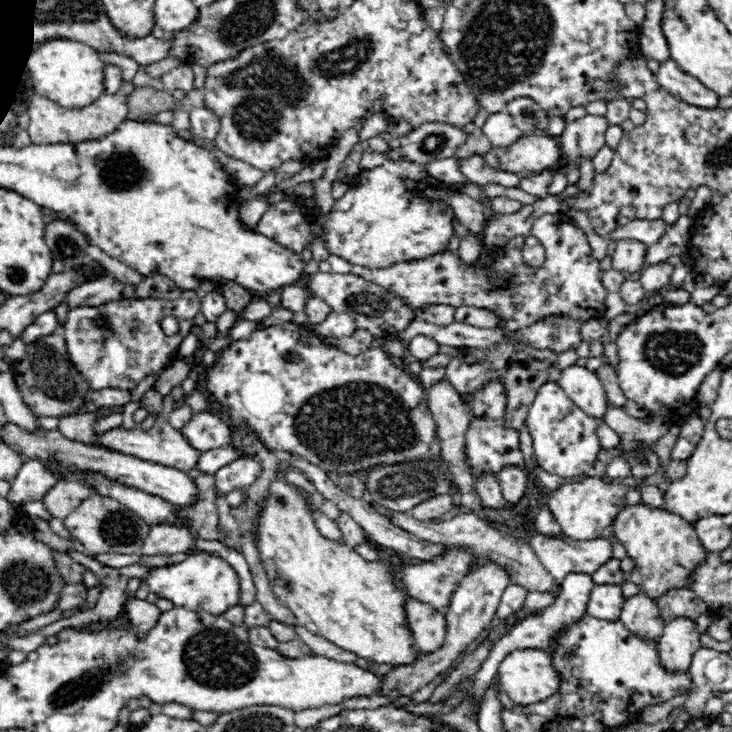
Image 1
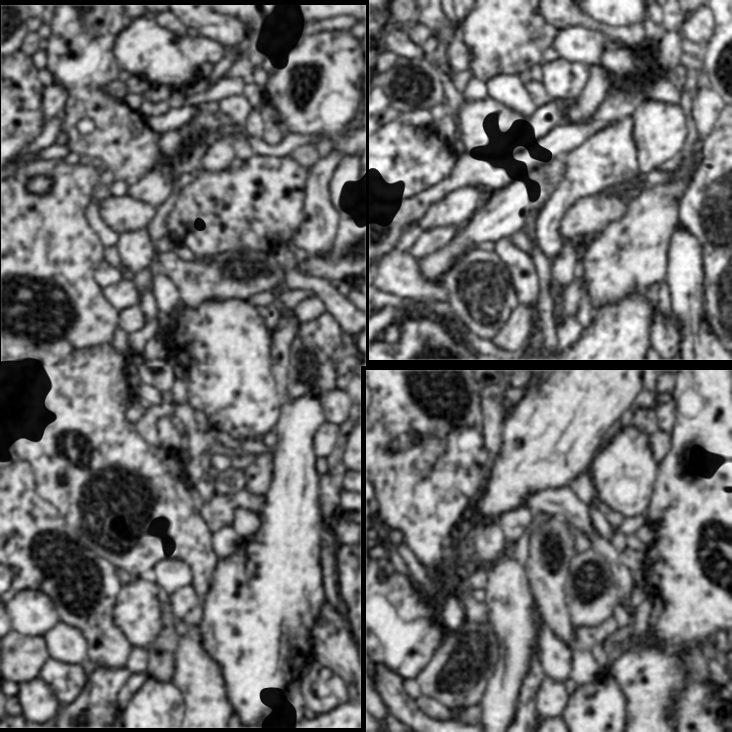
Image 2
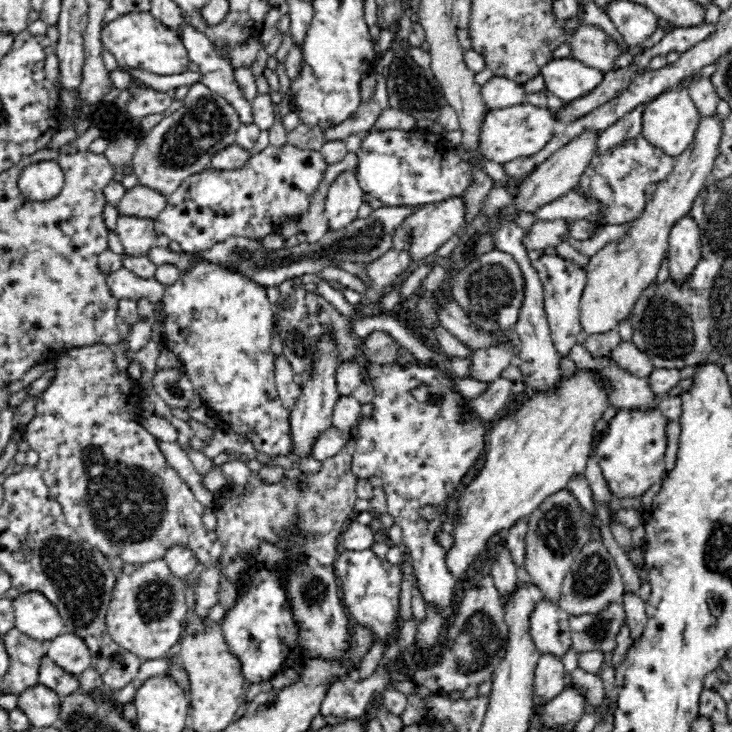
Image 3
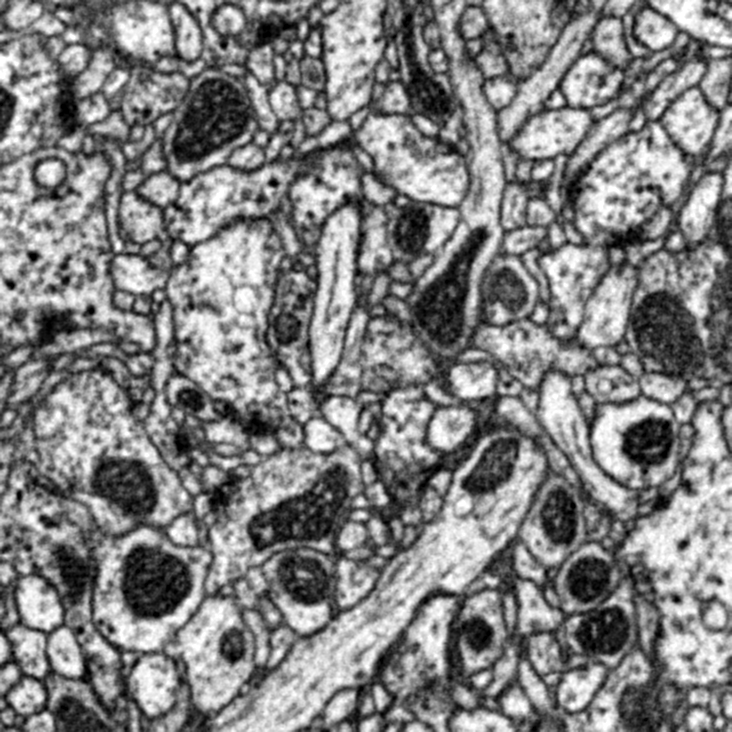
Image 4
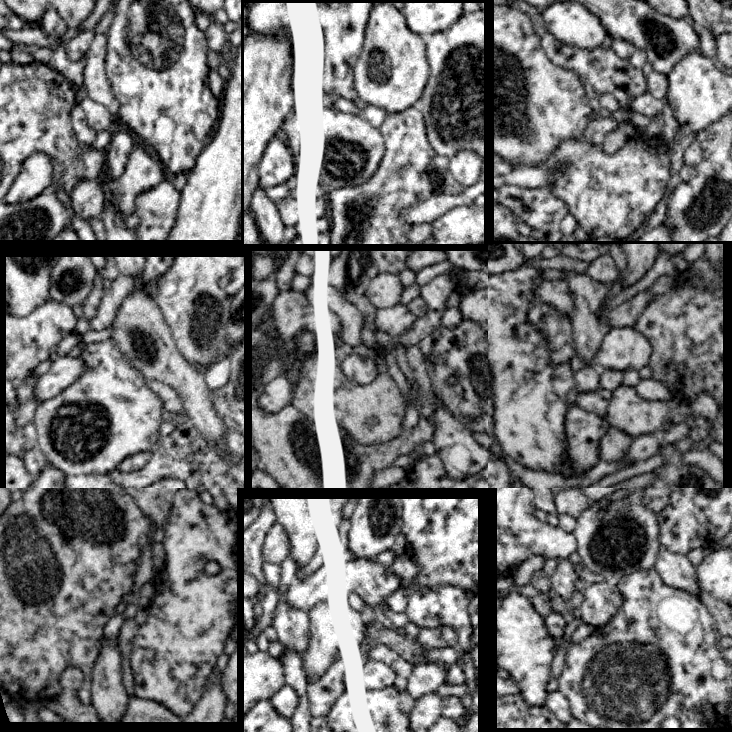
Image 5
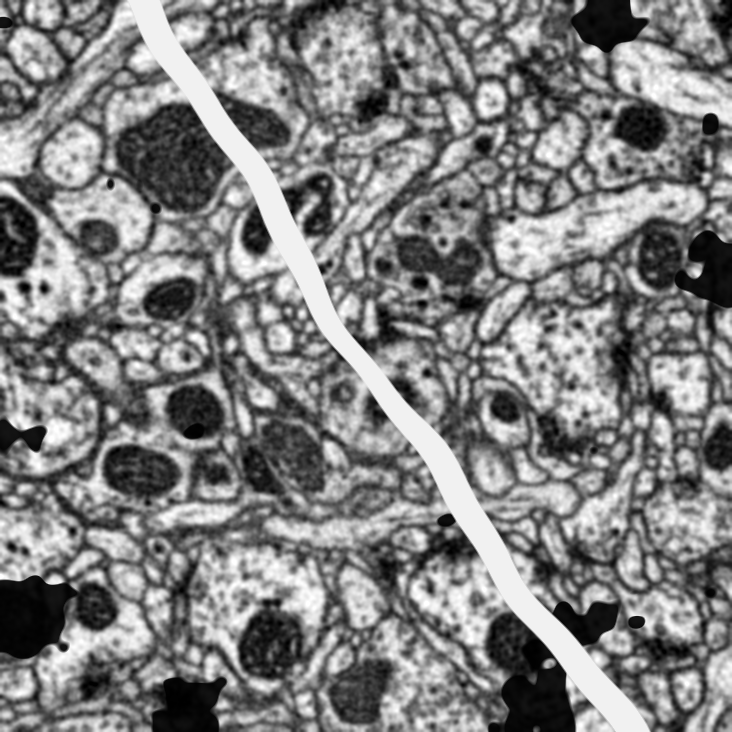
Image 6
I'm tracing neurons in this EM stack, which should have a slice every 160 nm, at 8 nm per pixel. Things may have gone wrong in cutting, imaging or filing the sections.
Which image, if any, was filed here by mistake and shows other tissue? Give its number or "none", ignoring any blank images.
none

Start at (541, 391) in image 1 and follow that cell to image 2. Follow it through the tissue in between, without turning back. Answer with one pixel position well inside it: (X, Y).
(400, 160)

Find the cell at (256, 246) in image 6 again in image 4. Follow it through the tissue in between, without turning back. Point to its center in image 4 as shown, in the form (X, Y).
(182, 393)

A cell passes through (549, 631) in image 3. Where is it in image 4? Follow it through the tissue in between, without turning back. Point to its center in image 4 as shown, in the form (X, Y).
(536, 617)

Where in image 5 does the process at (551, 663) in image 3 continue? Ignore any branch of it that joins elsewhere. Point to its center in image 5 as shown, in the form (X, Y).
(86, 197)

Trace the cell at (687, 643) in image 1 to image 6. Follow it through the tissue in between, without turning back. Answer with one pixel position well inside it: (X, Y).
(686, 684)

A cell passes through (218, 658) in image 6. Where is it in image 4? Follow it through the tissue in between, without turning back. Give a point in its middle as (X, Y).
(558, 409)

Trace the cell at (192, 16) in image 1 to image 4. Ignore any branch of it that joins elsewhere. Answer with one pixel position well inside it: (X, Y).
(64, 651)

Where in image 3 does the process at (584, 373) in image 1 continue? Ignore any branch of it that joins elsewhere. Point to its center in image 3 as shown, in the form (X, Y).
(345, 198)

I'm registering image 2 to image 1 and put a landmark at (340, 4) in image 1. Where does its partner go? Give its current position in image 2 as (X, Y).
(25, 475)

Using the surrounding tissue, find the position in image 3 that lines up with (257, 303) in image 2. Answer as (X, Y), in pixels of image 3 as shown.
(257, 298)

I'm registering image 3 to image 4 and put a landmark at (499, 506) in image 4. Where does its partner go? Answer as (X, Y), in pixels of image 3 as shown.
(502, 502)

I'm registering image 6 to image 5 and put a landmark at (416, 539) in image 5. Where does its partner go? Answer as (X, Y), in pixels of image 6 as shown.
(541, 394)

